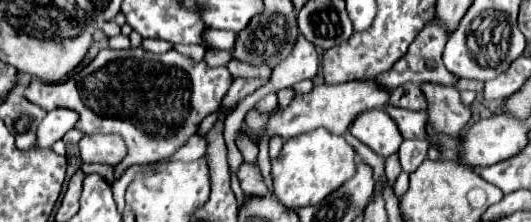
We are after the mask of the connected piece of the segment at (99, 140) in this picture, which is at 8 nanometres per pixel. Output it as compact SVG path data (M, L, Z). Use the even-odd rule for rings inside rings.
M84 134L78 142L86 164L120 164L126 156L126 144L116 134Z

